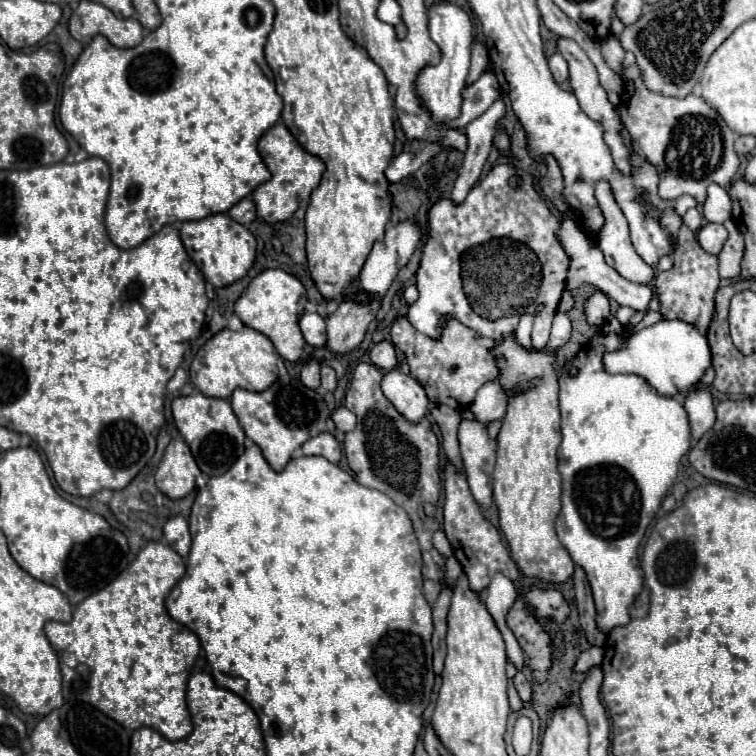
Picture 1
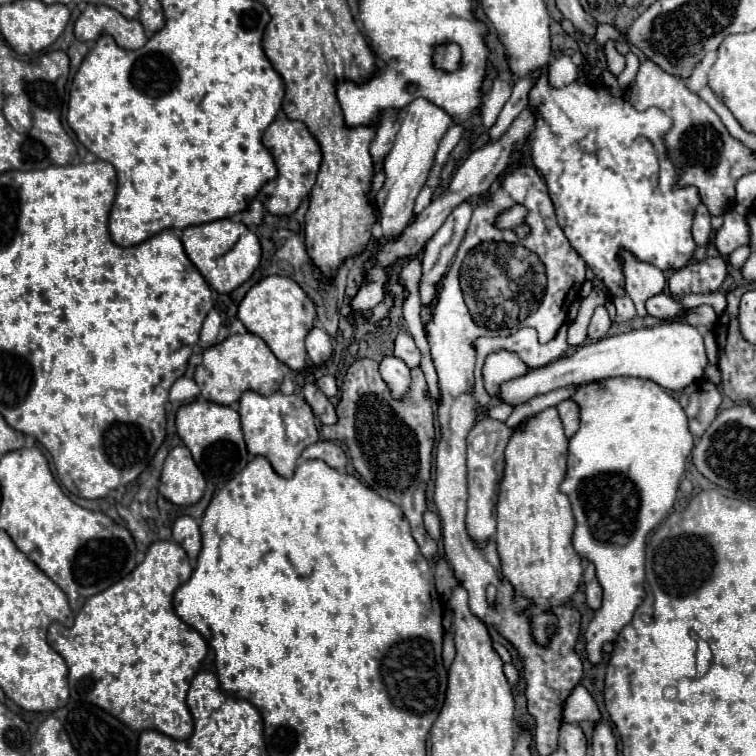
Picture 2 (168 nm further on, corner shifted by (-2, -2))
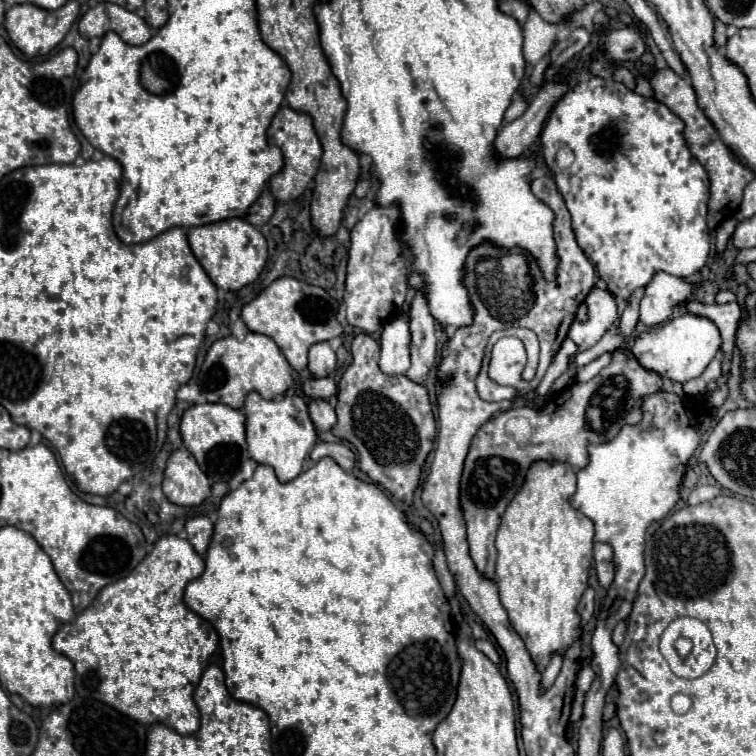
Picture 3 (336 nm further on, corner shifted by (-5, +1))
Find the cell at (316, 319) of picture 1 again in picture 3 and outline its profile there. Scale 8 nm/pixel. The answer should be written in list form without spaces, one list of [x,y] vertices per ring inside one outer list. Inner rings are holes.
[[[316,342],[310,346],[310,354],[308,354],[308,370],[316,376],[328,376],[330,372],[334,372],[336,368],[336,354],[330,348],[328,342]]]

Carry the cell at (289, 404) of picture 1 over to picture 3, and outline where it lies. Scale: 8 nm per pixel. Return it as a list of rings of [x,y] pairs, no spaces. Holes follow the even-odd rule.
[[[250,392],[244,400],[246,416],[246,442],[250,458],[258,464],[268,464],[274,468],[280,482],[290,482],[302,472],[302,462],[316,444],[316,428],[308,416],[304,398],[282,396],[274,400],[264,400],[260,394]]]

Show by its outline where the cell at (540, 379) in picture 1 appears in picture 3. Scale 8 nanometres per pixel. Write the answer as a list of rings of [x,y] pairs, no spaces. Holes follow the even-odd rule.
[[[536,460],[530,464],[526,478],[510,500],[498,534],[496,534],[496,582],[500,590],[500,602],[510,616],[510,624],[516,628],[520,638],[524,640],[530,656],[534,658],[538,670],[542,672],[552,654],[564,654],[574,638],[580,636],[580,616],[576,614],[576,604],[582,592],[588,586],[588,572],[592,564],[592,538],[594,526],[592,522],[576,512],[568,498],[576,490],[576,472],[568,462],[558,460]]]

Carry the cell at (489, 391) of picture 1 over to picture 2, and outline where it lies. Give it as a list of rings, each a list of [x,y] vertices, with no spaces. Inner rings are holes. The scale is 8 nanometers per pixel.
[[[673,321],[645,329],[633,329],[629,333],[619,333],[611,337],[603,337],[595,343],[581,345],[575,353],[569,353],[545,367],[531,369],[527,375],[507,381],[501,385],[501,399],[511,405],[521,405],[531,397],[549,393],[567,385],[587,385],[593,381],[603,381],[609,377],[643,377],[651,379],[663,389],[681,391],[693,381],[703,377],[703,369],[707,367],[707,353],[703,345],[703,337],[697,327]]]

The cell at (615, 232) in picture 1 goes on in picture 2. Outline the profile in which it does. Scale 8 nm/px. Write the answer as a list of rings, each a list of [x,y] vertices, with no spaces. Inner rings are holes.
[[[631,253],[623,255],[623,273],[625,273],[625,291],[633,299],[639,317],[647,317],[645,303],[649,297],[659,295],[667,287],[667,279],[661,269],[639,263]]]

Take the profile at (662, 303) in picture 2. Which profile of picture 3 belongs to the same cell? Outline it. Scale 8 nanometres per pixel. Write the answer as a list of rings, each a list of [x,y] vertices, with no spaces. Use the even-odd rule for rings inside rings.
[[[690,298],[690,300],[686,300],[684,308],[686,308],[686,312],[690,312],[694,316],[704,316],[718,326],[720,336],[722,336],[722,346],[720,346],[722,375],[725,375],[731,368],[734,332],[736,332],[740,318],[742,318],[740,304],[730,302],[730,304],[722,304],[722,306],[718,306],[718,304],[708,306],[708,304],[702,304],[702,302]]]

